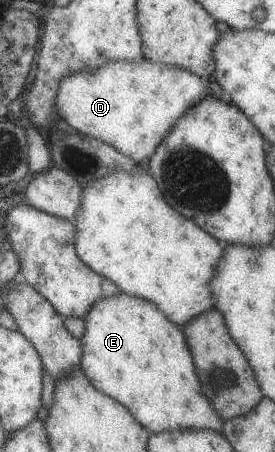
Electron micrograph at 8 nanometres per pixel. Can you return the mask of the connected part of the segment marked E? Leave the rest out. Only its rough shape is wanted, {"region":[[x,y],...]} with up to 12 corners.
{"region":[[119,292],[78,365],[150,433],[221,433],[181,327]]}

